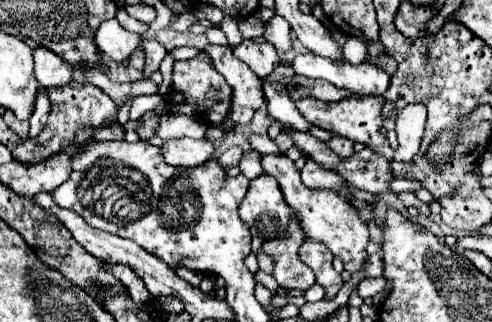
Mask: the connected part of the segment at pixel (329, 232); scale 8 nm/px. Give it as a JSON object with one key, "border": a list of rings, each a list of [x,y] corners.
{"border":[[[274,153],[274,155],[262,155],[262,167],[266,175],[274,175],[286,203],[290,205],[290,209],[296,213],[298,223],[302,225],[302,231],[306,233],[306,237],[324,243],[336,257],[342,259],[344,269],[350,273],[356,273],[362,269],[364,261],[366,261],[366,245],[368,245],[368,227],[366,223],[358,217],[358,211],[350,205],[350,201],[346,201],[344,197],[340,197],[336,191],[318,191],[318,189],[310,189],[306,185],[302,185],[300,179],[300,171],[296,169],[294,161],[290,161],[286,155],[282,153]]]}

